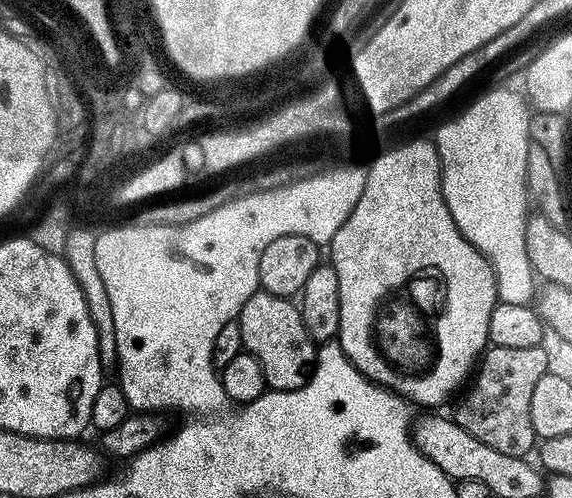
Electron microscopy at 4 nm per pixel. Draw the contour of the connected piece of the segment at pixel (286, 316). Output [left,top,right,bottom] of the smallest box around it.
[236,292,316,391]

